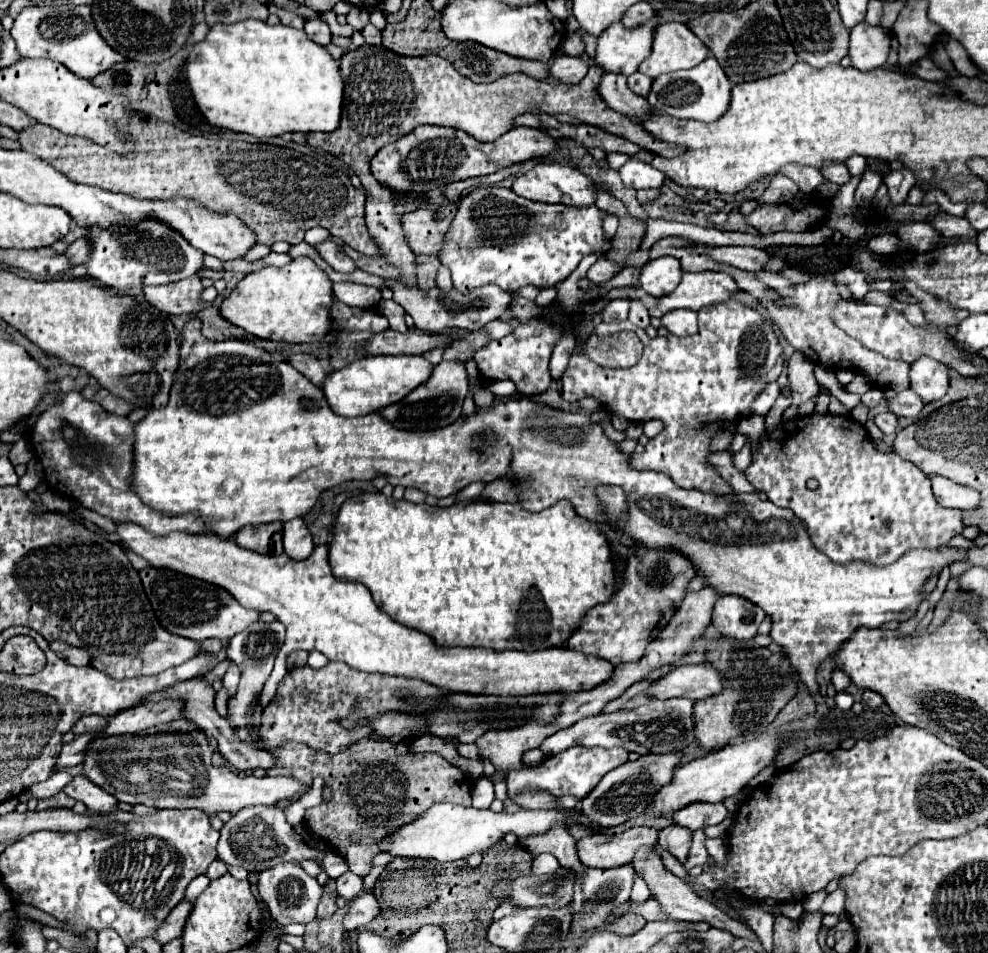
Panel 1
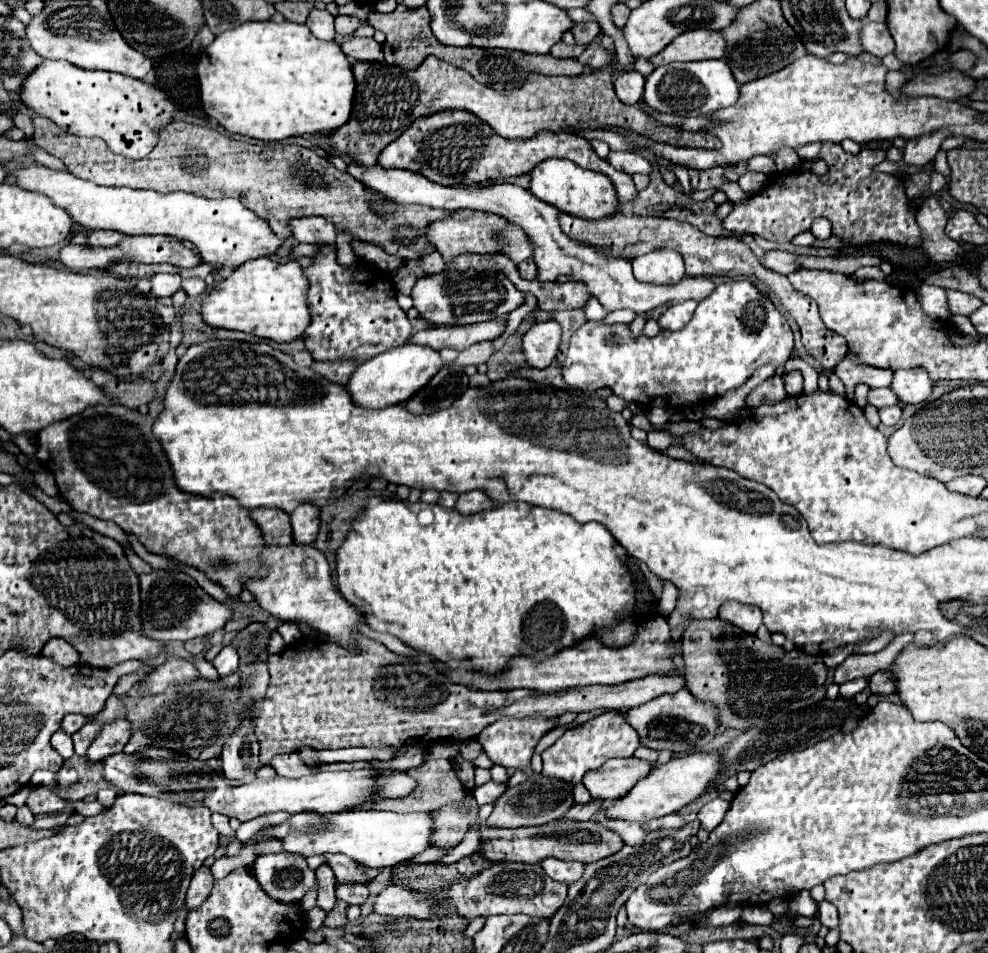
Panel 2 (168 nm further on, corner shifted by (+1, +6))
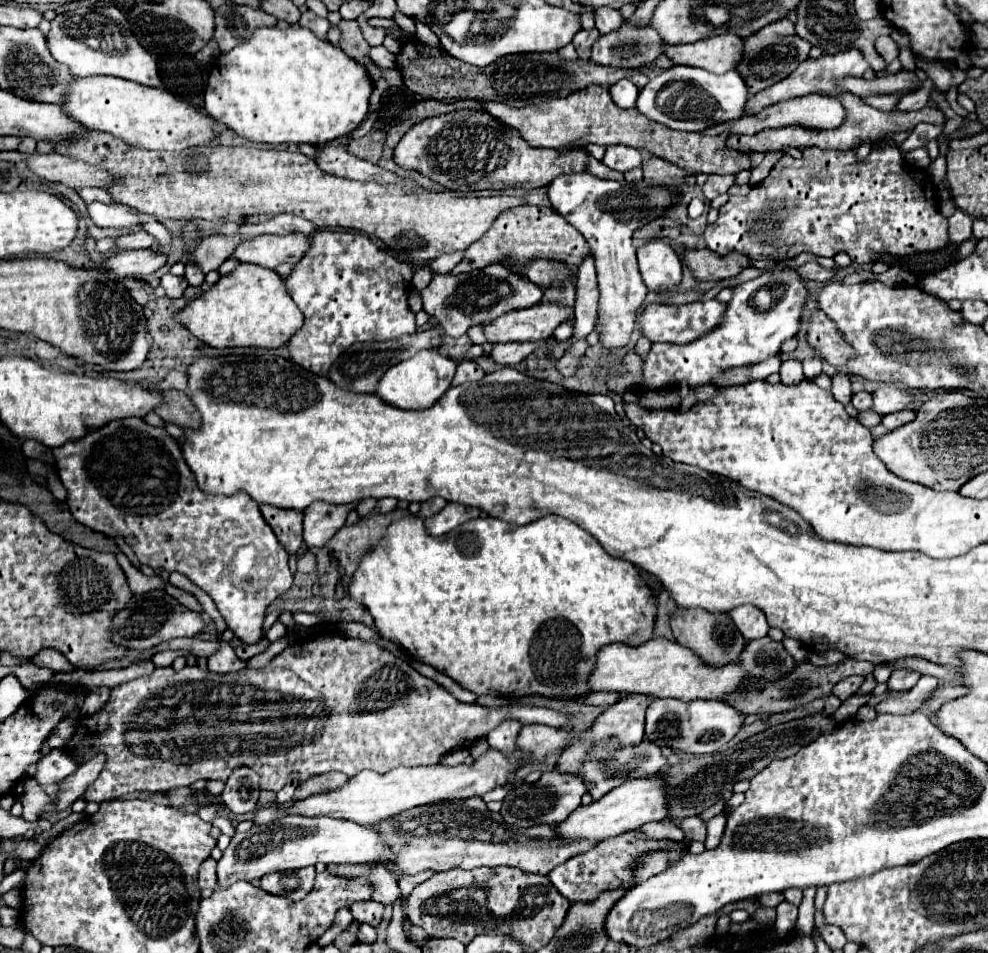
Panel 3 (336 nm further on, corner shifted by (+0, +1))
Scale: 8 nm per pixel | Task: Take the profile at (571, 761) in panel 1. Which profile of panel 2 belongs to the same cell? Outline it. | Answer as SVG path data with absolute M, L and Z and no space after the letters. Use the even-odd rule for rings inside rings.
M618 710L606 712L602 716L596 716L588 720L582 726L568 728L564 736L560 736L550 748L542 752L544 768L542 776L554 776L556 780L566 780L570 784L580 784L582 776L590 770L598 770L606 760L610 758L626 758L632 756L634 750L640 746L638 734L630 724L626 724L624 714Z

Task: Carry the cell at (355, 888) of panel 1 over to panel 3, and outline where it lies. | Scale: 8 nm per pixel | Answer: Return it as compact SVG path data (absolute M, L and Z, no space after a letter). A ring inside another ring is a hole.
M365 901L351 907L351 913L357 923L367 923L371 927L379 925L379 919L383 919L383 905L377 901Z

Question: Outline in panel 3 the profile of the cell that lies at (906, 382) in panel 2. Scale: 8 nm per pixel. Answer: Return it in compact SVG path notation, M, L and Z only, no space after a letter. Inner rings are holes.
M881 383L875 391L873 391L873 409L877 415L889 415L895 411L905 409L907 405L913 403L913 395L905 389L899 389L897 383Z

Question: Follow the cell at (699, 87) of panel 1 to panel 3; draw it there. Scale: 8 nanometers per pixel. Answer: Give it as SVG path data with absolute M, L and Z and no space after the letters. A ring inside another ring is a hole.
M671 67L657 73L641 89L637 97L637 109L651 121L663 123L679 131L705 131L717 123L739 119L745 115L747 87L737 71L727 71L723 75L709 73L695 67Z

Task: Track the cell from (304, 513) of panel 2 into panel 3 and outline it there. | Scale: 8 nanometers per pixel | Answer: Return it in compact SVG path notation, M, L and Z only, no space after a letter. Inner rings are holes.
M315 501L311 503L303 515L303 539L309 549L319 549L323 547L343 525L353 511L353 503L343 503L343 505L333 505L327 501Z

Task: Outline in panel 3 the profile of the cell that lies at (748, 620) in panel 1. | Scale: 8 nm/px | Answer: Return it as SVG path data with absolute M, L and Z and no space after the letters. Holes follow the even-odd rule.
M741 605L729 611L733 623L737 625L737 629L743 633L743 637L747 637L747 641L751 639L761 639L767 635L769 625L765 619L765 613L761 609L757 609L755 605Z

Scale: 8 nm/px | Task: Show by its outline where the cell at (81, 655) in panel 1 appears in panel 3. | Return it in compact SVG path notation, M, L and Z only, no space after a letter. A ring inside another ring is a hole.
M41 649L35 657L31 657L31 663L37 667L47 667L53 673L57 671L73 671L73 665L65 659L65 655L61 655L55 649Z

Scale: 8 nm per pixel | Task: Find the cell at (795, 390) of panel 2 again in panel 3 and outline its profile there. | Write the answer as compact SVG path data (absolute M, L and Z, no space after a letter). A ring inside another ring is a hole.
M797 359L783 361L779 375L781 375L781 383L785 383L785 385L797 385L805 379L803 369L801 369L801 361L797 361Z

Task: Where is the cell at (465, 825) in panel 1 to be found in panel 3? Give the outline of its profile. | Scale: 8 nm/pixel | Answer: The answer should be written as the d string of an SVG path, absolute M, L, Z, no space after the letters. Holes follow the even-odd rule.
M287 813L271 825L253 825L245 833L235 833L223 857L217 861L217 889L229 889L235 881L255 881L267 873L291 871L319 863L365 863L391 857L393 851L381 843L371 827L333 817L303 817Z

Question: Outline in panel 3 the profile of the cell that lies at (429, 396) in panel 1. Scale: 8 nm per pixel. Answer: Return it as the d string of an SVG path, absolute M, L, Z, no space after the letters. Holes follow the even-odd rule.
M539 341L539 343L499 343L493 345L491 351L491 359L499 365L517 365L523 359L527 359L531 353L535 353L537 349L547 347L547 341Z

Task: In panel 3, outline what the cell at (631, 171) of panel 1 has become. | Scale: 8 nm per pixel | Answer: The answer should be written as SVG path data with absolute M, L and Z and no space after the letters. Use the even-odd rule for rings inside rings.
M611 145L611 147L605 149L605 157L601 159L601 163L605 163L607 167L623 173L623 171L629 171L629 169L641 165L641 153L633 147Z

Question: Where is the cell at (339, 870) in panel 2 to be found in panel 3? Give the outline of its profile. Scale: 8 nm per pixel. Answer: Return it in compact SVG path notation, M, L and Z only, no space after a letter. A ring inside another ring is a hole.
M375 867L369 875L365 875L373 883L373 899L383 903L383 905L395 905L397 899L401 897L401 889L397 887L395 877L383 867Z

